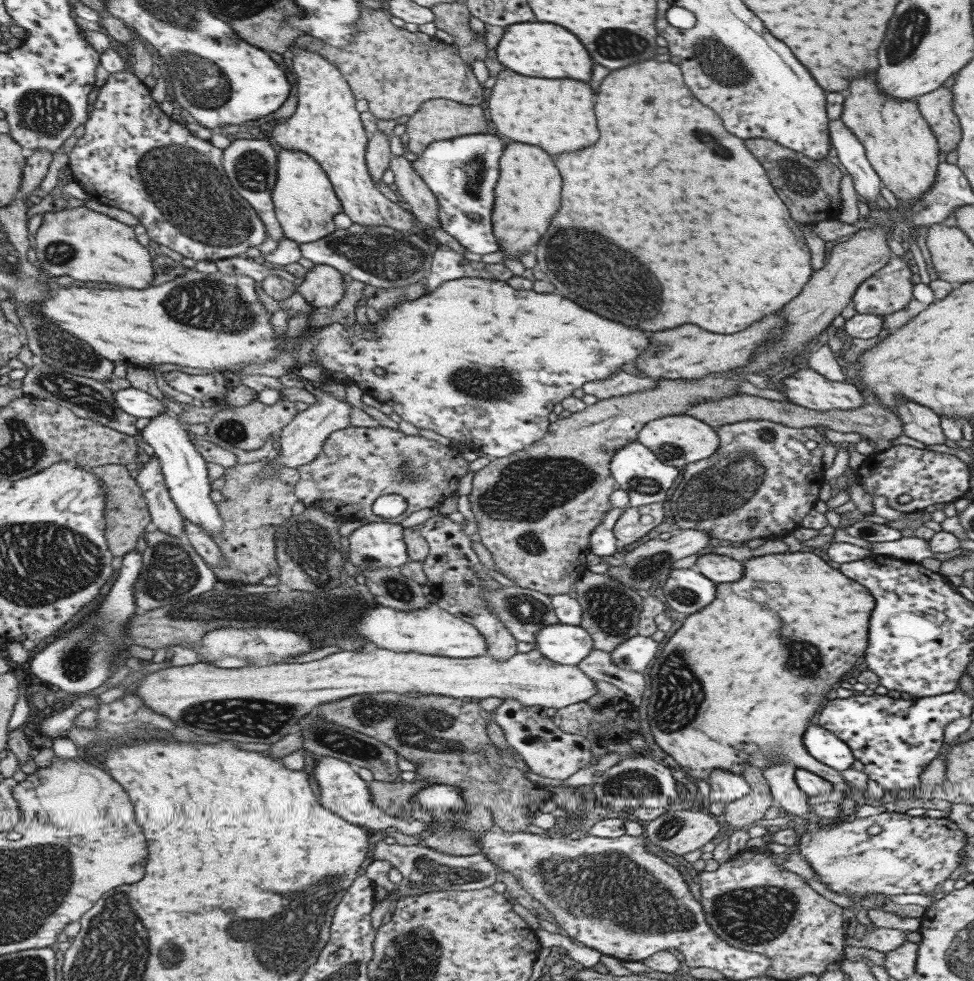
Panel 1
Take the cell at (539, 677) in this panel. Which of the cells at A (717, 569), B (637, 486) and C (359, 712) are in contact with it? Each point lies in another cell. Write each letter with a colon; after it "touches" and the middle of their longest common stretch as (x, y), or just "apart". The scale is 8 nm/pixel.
A: apart
B: apart
C: touches (392, 692)

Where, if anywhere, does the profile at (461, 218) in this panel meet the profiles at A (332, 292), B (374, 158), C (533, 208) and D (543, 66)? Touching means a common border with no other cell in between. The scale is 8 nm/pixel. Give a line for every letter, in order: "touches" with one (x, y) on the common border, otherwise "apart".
A: apart
B: apart
C: touches (493, 200)
D: apart

